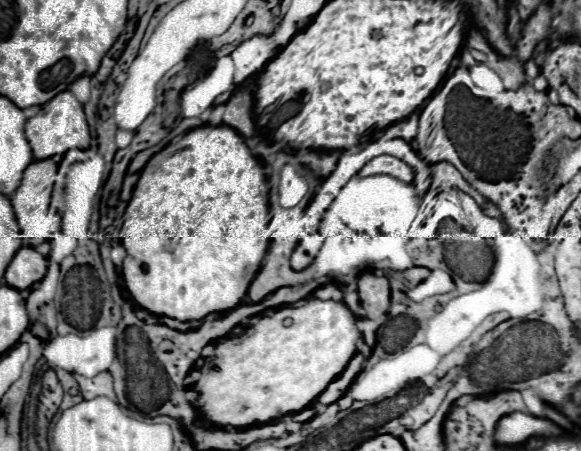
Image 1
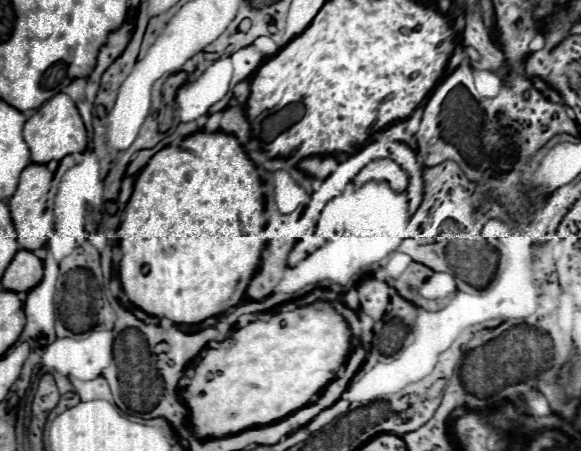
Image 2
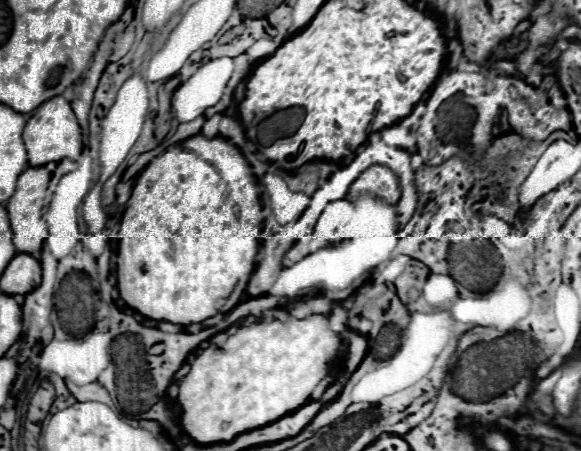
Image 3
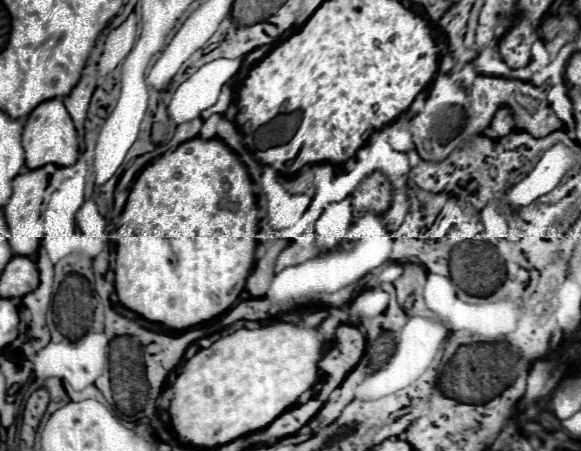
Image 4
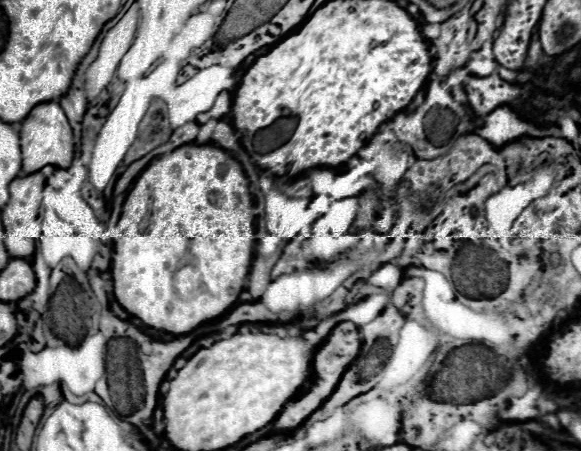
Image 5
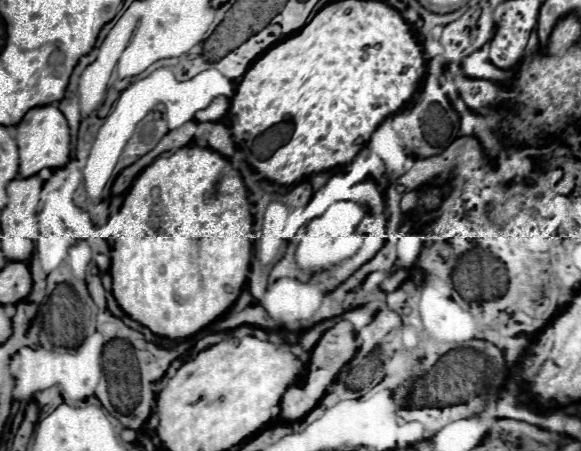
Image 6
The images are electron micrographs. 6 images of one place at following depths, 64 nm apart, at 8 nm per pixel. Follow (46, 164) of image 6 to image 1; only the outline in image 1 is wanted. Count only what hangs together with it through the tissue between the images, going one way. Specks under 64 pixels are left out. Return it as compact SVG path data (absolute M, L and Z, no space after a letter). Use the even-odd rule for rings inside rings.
M60 92L50 102L42 104L42 110L26 122L26 138L32 146L34 160L62 156L74 148L86 150L90 146L90 130L86 124L82 104L70 92Z

